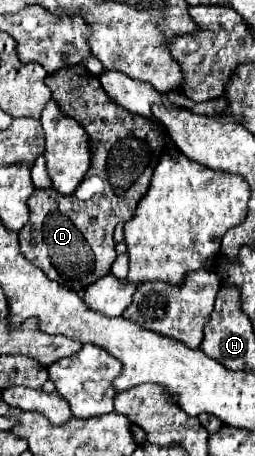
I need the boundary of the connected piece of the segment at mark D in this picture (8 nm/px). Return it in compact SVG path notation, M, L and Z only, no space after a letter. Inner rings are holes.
M81 66L57 70L57 74L49 74L45 78L45 84L51 88L61 110L81 122L81 126L87 130L93 142L91 160L95 170L97 162L105 162L105 166L99 166L103 180L107 180L107 160L113 150L113 186L105 186L101 196L93 196L85 202L77 200L73 194L65 196L53 188L35 190L27 202L31 218L19 232L19 244L25 258L39 266L51 280L57 280L61 286L79 292L97 278L109 274L111 264L117 258L113 230L119 222L133 218L137 202L147 192L153 168L165 150L165 128L149 118L121 110L121 106L117 106L117 102L105 94L99 78L93 78L89 70L85 72ZM83 240L87 242L89 250L83 250ZM47 258L53 270L47 268Z

